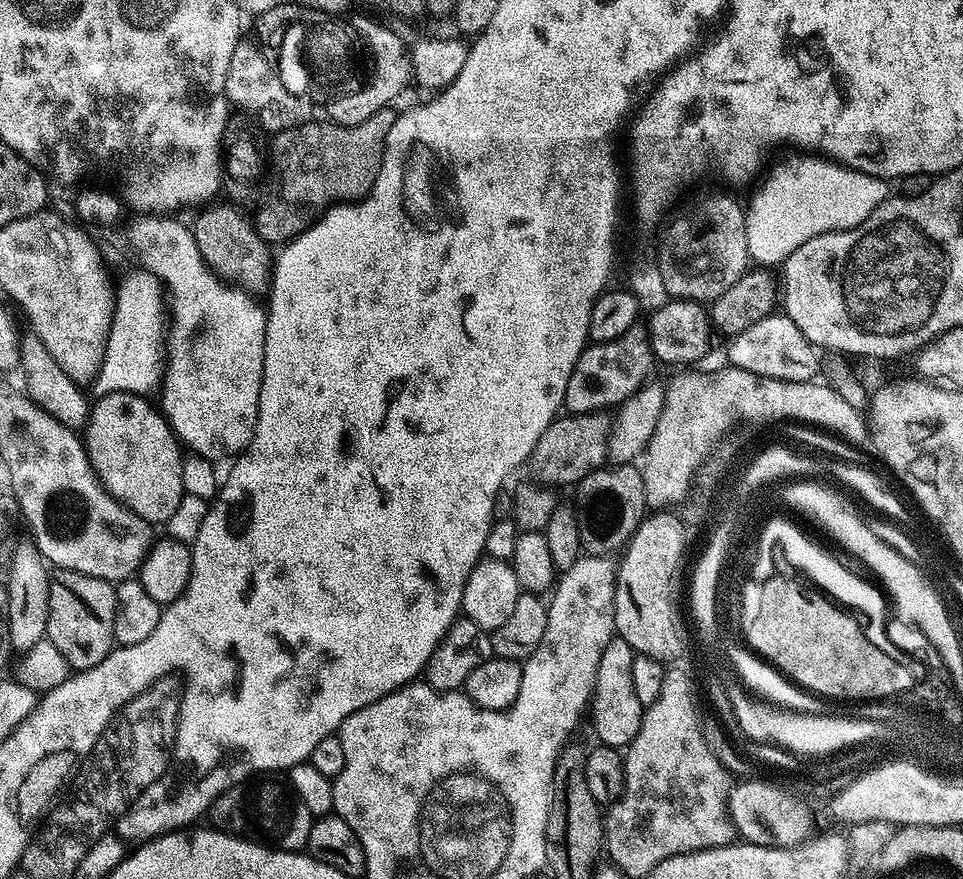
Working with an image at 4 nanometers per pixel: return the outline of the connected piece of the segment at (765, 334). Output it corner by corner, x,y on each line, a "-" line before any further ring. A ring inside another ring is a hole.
773,314
746,326
742,334
731,337
728,344
728,364
733,368
741,368
754,375
765,376
770,379
789,380
802,383
811,381
820,368
821,349
811,344
794,326
794,322
783,314

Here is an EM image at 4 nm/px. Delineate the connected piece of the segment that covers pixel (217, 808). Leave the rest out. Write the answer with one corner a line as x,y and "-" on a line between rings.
249,778
240,784
227,788
212,803
211,823
221,832
266,844
269,848
281,848
283,852
304,852
308,847
310,830
314,817
297,798
287,783
272,780
276,778

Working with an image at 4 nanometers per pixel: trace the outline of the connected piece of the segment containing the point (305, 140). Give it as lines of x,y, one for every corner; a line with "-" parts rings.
390,111
375,113
356,126
342,126
313,118
302,126
275,133
271,137
272,177
268,180
269,196
261,198
260,209
257,210
256,216
254,215
256,232
264,239
266,245
283,246
295,236
302,235
329,208
337,204
356,202
368,195
382,166
386,134
390,134
390,126
394,126
396,121
397,113

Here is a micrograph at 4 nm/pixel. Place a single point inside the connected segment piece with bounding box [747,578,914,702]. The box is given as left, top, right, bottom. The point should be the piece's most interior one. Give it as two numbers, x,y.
813,638

